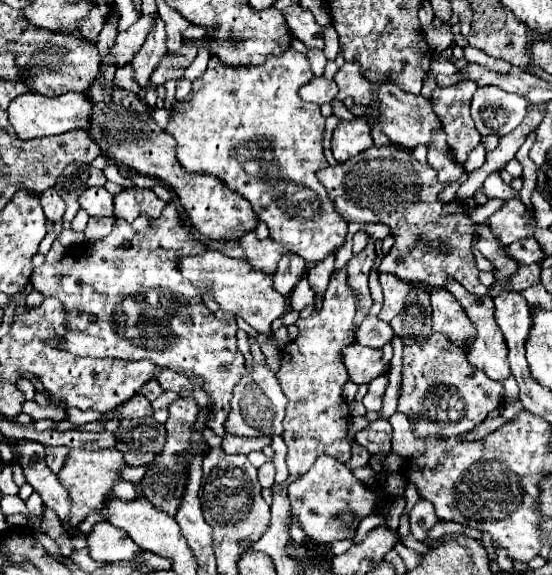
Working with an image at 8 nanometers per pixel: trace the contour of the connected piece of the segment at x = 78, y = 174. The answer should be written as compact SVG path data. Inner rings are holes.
M70 163L54 185L54 189L66 201L66 207L68 207L64 221L72 221L74 215L78 213L76 199L82 191L86 191L88 187L102 187L104 183L106 183L104 171L92 165L84 165L84 163Z

